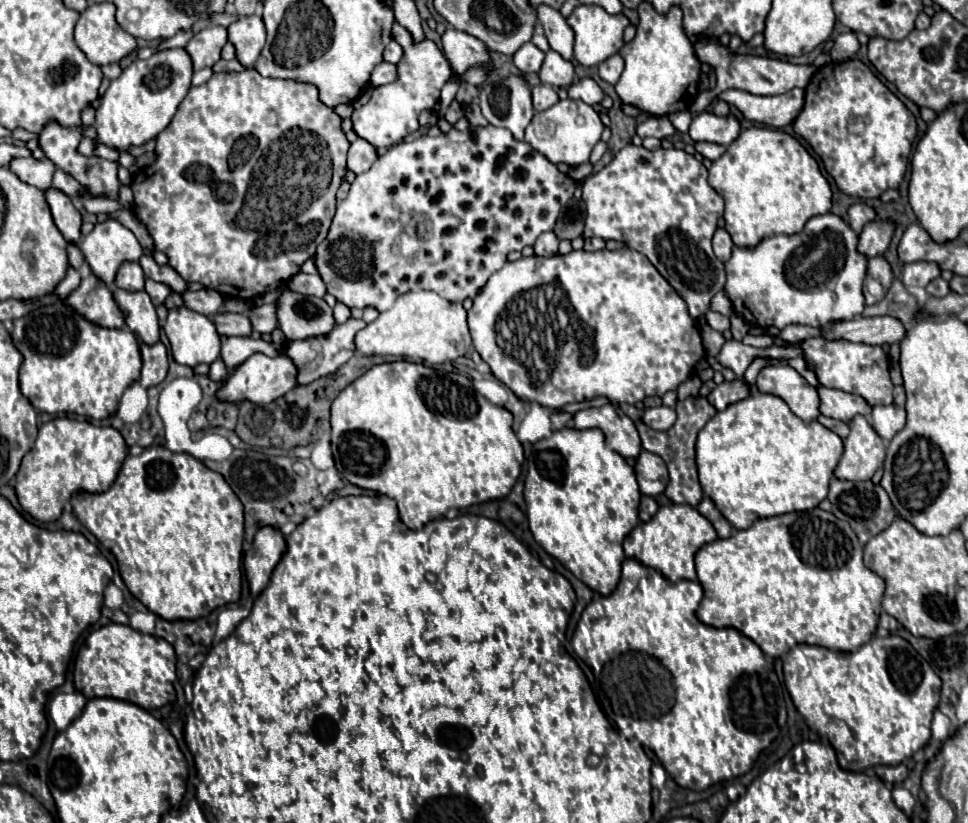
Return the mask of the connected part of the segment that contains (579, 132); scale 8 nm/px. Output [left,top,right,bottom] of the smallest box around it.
[526,98,604,166]

